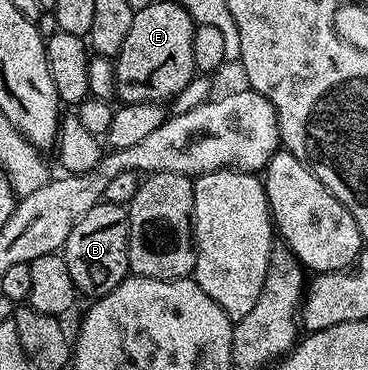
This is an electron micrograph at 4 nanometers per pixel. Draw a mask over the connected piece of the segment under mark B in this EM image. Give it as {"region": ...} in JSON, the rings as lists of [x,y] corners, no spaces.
{"region":[[[108,201],[97,203],[75,222],[69,239],[63,244],[61,256],[73,275],[73,283],[80,294],[87,299],[103,297],[117,287],[129,275],[127,264],[127,209]]]}

